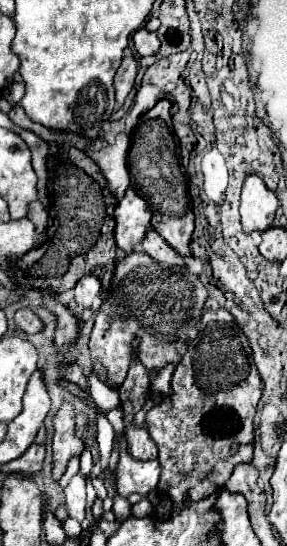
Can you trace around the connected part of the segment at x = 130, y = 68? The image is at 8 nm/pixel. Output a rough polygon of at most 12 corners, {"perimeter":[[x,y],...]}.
{"perimeter":[[125,55],[115,75],[117,105],[135,85],[137,61]]}

